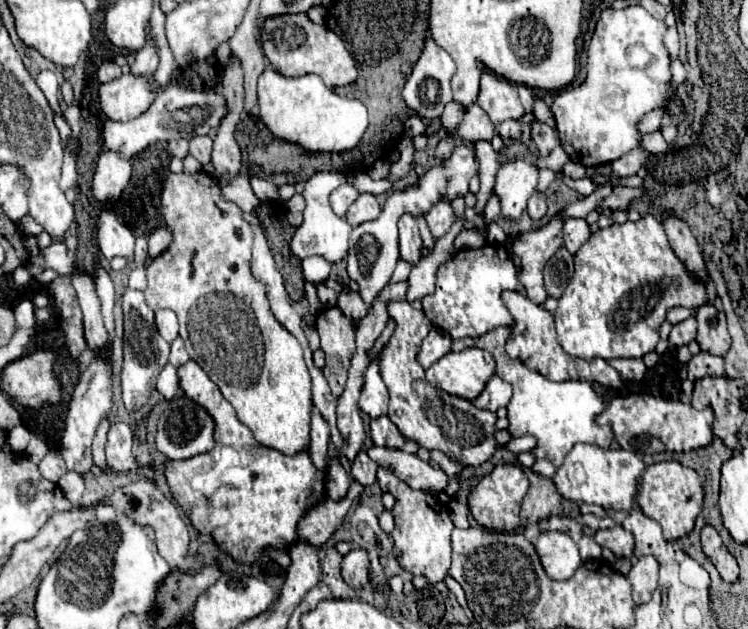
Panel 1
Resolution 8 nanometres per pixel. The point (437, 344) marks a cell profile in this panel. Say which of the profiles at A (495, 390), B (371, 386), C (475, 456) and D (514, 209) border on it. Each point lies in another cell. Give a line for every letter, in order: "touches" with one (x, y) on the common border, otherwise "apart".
A: apart
B: apart
C: touches (418, 350)
D: apart

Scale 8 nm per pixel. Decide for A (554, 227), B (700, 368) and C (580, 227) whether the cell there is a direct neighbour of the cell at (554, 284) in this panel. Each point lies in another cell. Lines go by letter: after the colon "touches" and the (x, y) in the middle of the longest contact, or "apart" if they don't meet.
A: touches (543, 269)
B: apart
C: touches (568, 250)

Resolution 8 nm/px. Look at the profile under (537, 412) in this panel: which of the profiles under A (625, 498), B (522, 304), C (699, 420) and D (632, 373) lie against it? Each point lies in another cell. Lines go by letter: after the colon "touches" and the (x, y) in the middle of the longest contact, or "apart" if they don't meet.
A: touches (582, 442)
B: touches (537, 371)
C: touches (612, 433)
D: apart

